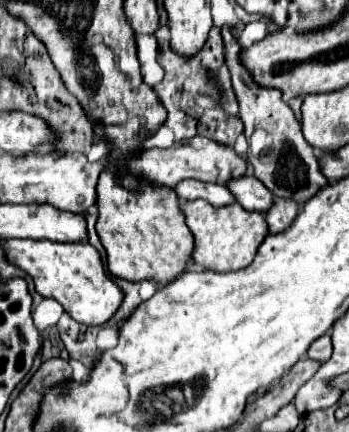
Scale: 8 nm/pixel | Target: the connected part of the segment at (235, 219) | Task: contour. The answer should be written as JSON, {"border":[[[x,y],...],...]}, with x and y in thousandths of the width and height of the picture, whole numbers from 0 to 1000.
{"border":[[[582,461],[530,465],[513,475],[530,498],[536,525],[559,549],[559,576],[547,586],[547,604],[610,627],[685,627],[719,613],[736,572],[748,567],[754,549],[765,549],[765,516],[754,516],[754,493],[702,488],[685,470],[650,479],[605,479]]]}

